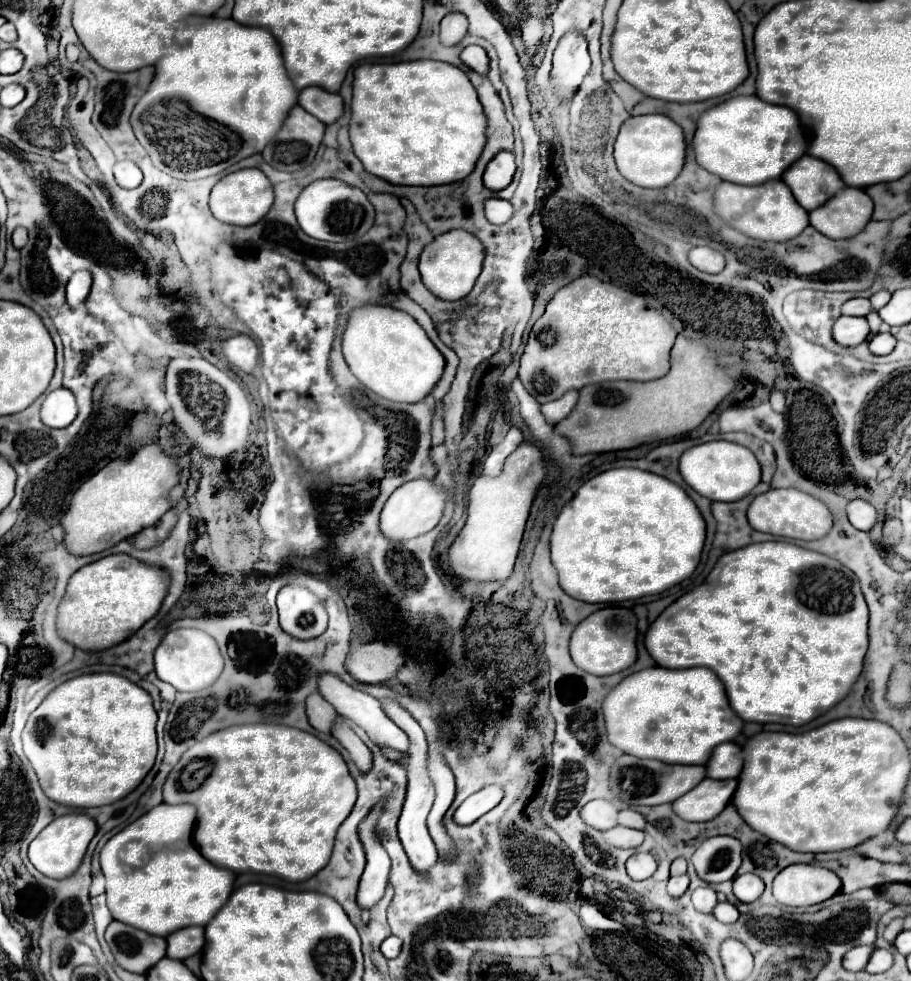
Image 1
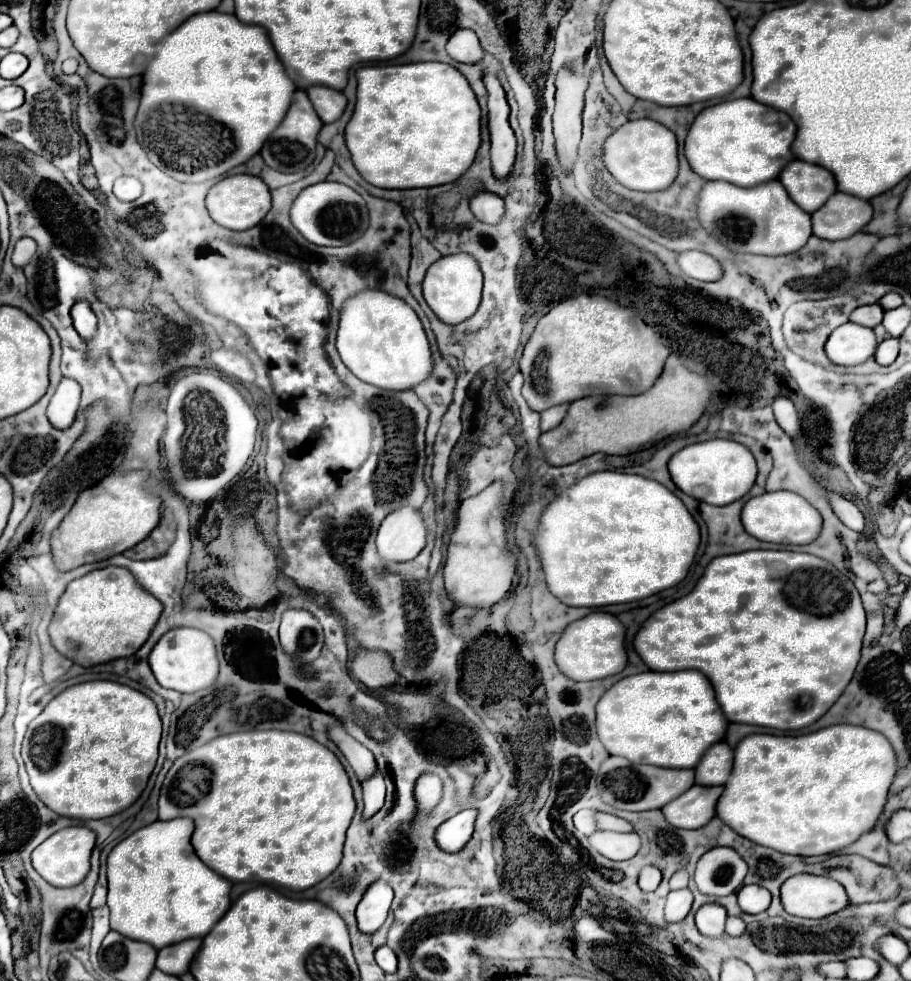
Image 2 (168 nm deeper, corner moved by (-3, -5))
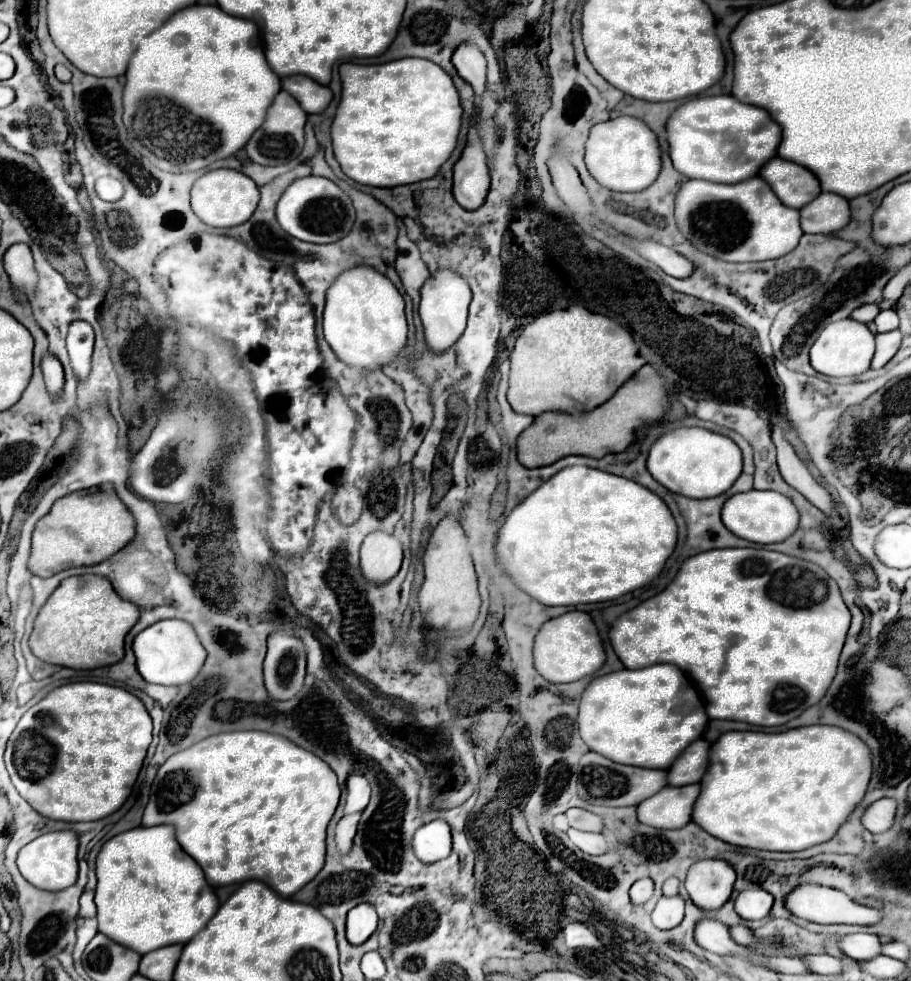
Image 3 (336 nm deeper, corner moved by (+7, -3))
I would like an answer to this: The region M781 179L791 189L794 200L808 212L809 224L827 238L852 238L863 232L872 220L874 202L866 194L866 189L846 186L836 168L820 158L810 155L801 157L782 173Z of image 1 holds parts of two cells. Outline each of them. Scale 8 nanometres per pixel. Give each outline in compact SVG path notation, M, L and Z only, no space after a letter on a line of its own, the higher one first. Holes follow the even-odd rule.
M810 155L794 161L782 173L781 179L791 189L794 200L807 212L821 207L846 188L835 167Z
M846 186L821 207L808 212L813 229L834 240L852 238L872 220L874 202L866 189Z

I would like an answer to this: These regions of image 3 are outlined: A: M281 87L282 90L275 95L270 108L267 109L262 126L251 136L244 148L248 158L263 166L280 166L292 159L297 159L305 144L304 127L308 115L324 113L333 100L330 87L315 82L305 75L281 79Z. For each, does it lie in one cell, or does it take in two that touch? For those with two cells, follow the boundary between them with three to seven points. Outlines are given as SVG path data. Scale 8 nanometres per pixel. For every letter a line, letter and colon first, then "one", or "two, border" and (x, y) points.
A: two, border (282, 90), (286, 90), (301, 108), (309, 114)

